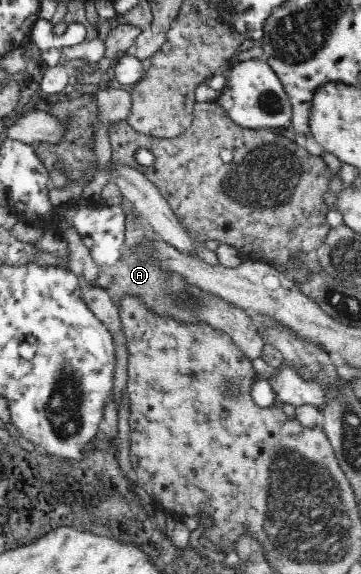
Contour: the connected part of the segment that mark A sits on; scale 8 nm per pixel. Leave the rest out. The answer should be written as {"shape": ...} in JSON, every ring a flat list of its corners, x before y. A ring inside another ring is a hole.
{"shape":[[123,198,119,204,124,210,126,221,125,246,118,261,117,266,111,273,113,281,106,287,109,299,119,312,121,301,125,297,136,297,156,317,172,317,175,321,187,323,204,323,210,325,217,331,226,333,235,347,249,361,257,359,262,354,265,341,258,333,258,328,251,319,251,313,243,308,237,307,231,302,227,302,215,293,204,291,192,285,187,278,177,274,175,270,163,268,154,247,154,231,149,232,149,227,145,227,142,216,139,215,132,204]]}

